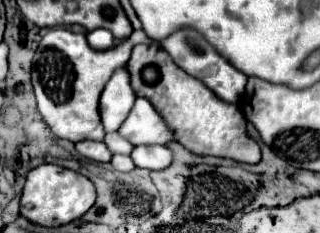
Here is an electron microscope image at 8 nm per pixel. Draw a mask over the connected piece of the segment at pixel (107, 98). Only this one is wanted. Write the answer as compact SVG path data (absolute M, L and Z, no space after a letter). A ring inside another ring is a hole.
M125 67L117 69L109 83L105 85L99 99L99 115L105 131L117 131L121 121L125 121L129 109L133 107L135 93L129 85L129 73Z

